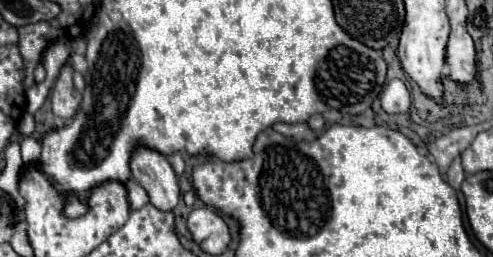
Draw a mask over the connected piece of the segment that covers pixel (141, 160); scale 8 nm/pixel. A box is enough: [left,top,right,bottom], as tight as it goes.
[130,146,180,210]

